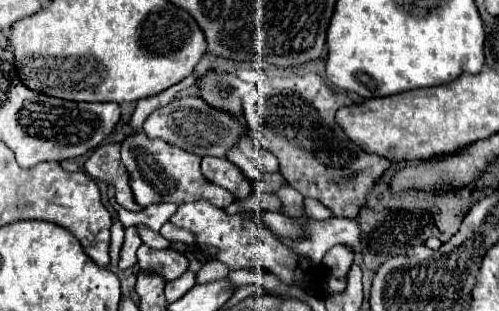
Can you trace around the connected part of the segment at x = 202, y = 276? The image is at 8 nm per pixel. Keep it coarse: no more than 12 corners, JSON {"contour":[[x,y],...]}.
{"contour":[[208,259],[196,273],[196,283],[206,285],[228,275],[228,267]]}

